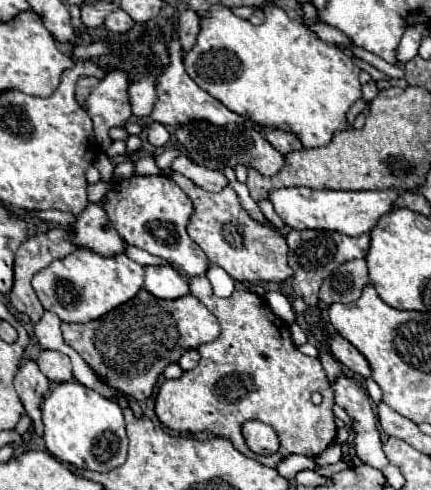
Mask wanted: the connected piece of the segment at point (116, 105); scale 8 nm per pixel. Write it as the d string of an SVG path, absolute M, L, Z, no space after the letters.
M112 69L88 97L88 115L94 121L94 135L102 149L112 141L108 131L124 125L132 115L128 87L130 73L126 69Z

